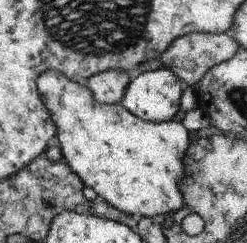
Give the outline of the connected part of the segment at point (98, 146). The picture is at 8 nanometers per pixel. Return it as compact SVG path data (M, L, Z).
M53 69L40 74L34 83L43 105L58 128L56 142L61 149L63 160L78 173L83 184L93 188L98 196L111 206L130 215L163 219L165 215L178 211L183 206L183 195L178 186L185 176L186 166L182 158L189 147L189 134L181 121L146 121L135 116L122 103L103 104L92 95L87 84L79 84Z

